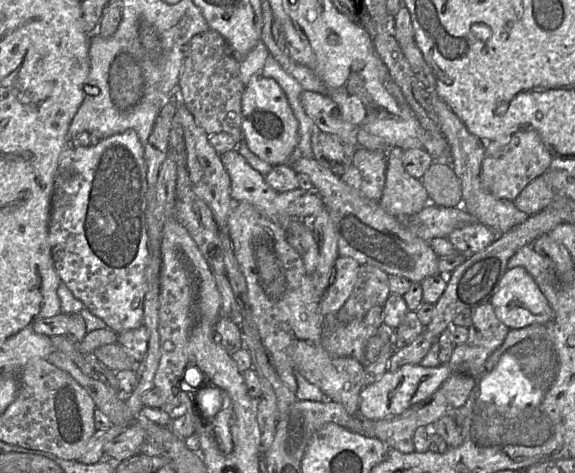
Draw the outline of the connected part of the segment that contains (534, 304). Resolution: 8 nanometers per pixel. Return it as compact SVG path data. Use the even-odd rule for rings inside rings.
M514 267L505 271L489 303L492 305L497 318L509 329L545 323L550 321L554 315L546 297L523 267Z

